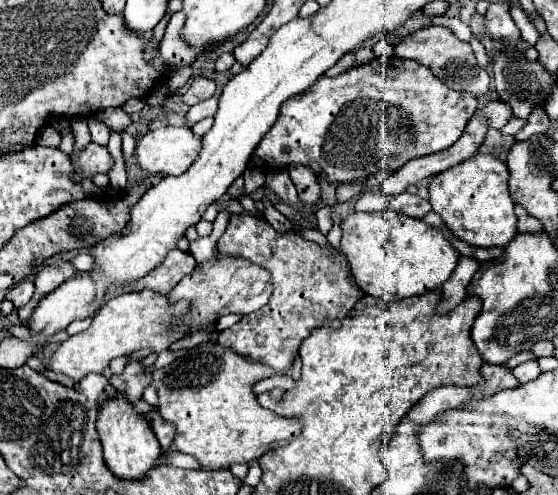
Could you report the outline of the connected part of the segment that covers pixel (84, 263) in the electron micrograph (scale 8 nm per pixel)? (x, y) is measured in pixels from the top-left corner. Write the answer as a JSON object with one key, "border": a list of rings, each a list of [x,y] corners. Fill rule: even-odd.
{"border":[[[79,253],[73,261],[71,261],[79,271],[93,271],[95,269],[95,261],[89,253]]]}

